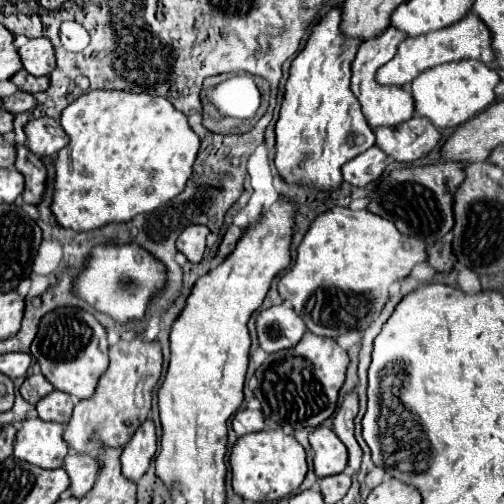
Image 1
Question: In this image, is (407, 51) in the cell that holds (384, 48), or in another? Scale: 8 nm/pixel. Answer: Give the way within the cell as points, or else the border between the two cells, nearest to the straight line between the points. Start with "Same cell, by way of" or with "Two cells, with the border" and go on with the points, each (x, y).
Two cells, with the border (407, 37), (398, 46), (396, 55), (378, 70), (376, 80), (377, 83), (383, 85), (393, 85), (395, 87), (408, 86)

